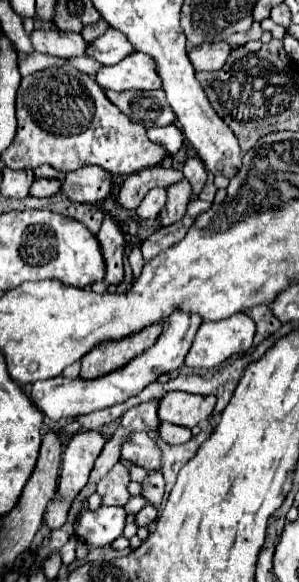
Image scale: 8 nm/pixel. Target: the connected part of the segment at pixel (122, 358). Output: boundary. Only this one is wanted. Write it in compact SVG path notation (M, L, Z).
M156 322L154 326L146 326L140 334L130 334L120 342L104 342L104 346L96 346L82 358L82 378L98 378L100 374L108 374L112 370L122 368L134 356L148 350L160 336L164 322Z

